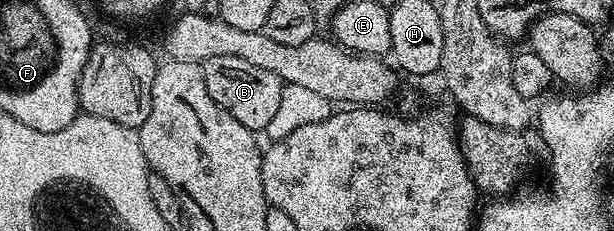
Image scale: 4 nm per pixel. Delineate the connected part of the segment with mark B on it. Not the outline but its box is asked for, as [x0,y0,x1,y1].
[201,55,283,131]

